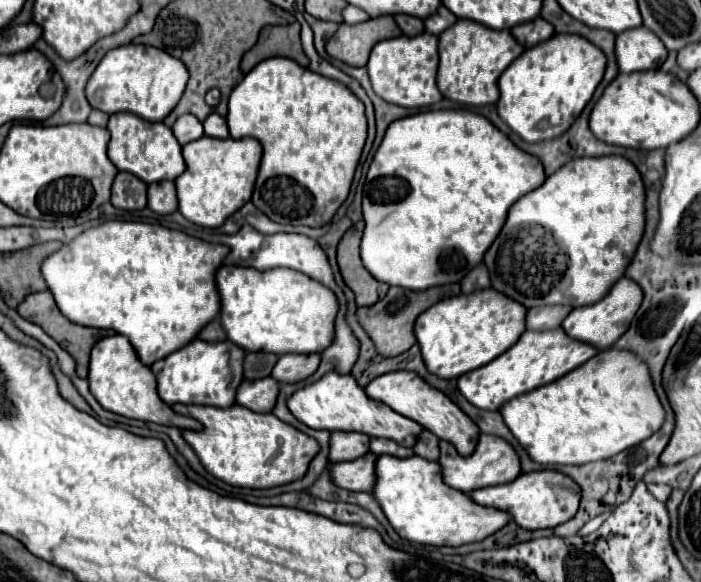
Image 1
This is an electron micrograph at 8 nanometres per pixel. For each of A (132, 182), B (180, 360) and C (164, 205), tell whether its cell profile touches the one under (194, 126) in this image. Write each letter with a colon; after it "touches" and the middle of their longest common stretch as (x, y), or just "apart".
A: apart
B: apart
C: apart

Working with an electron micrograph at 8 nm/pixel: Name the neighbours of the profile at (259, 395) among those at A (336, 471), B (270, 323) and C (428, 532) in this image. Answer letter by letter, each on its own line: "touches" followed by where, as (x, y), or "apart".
A: apart
B: apart
C: apart

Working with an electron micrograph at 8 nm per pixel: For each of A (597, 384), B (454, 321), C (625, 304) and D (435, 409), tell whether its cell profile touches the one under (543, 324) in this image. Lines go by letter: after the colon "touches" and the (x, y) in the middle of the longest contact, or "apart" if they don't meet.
A: apart
B: touches (524, 320)
C: touches (565, 316)
D: apart

